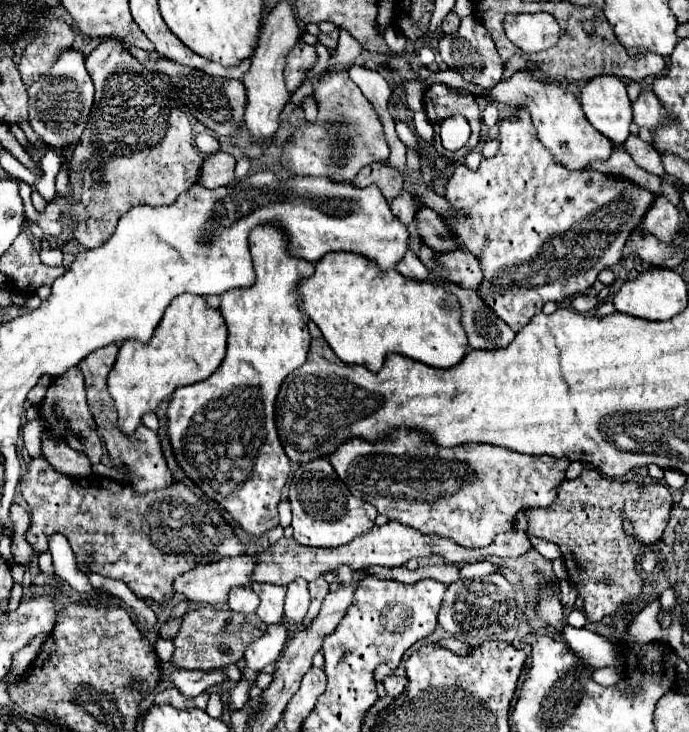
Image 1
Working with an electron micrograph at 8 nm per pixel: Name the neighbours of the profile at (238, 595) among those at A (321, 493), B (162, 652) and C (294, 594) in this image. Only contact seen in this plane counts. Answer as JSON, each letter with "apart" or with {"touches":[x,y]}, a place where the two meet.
{"A":"apart","B":"apart","C":"apart"}

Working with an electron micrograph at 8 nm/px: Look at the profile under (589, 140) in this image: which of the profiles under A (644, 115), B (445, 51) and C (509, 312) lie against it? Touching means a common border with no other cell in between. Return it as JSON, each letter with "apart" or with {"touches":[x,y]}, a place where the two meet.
{"A":"apart","B":{"touches":[494,85]},"C":{"touches":[544,145]}}

